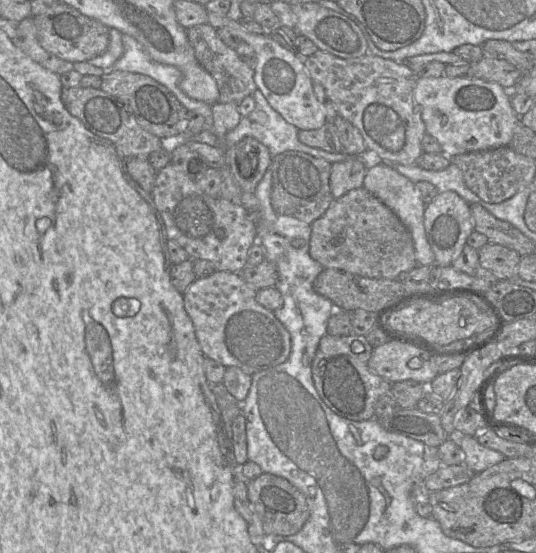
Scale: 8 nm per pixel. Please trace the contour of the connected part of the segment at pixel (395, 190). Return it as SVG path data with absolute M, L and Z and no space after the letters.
M382 163L367 169L363 180L363 187L387 206L409 230L413 240L417 265L430 265L435 263L435 256L427 241L424 229L424 211L426 205L415 183L387 164Z

